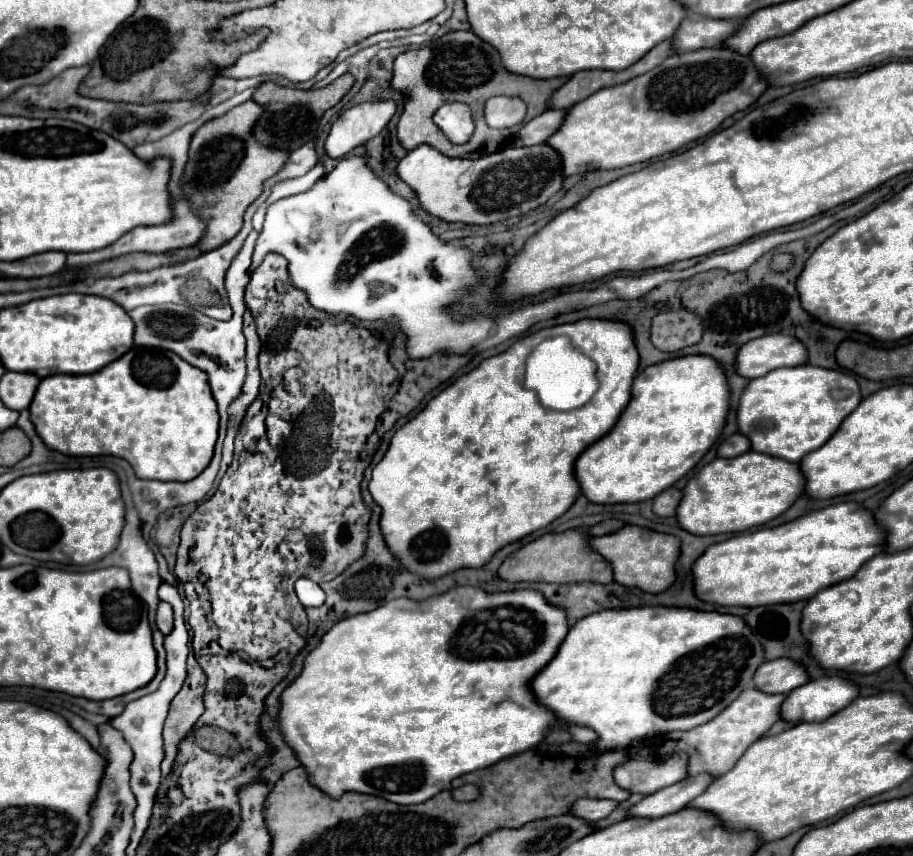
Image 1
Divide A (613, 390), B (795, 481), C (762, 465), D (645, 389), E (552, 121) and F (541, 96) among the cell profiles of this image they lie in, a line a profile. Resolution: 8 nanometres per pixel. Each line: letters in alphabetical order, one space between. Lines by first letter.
A
B C
D
E
F

